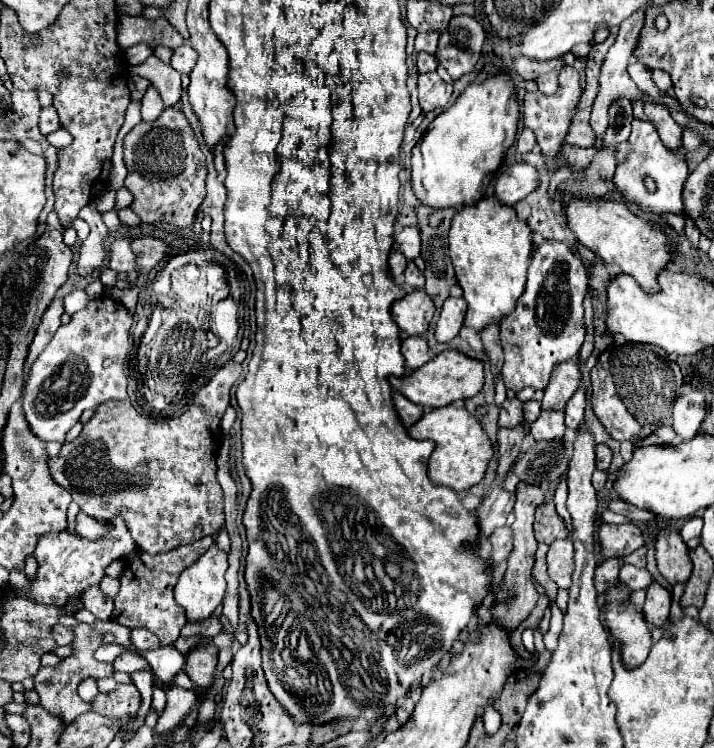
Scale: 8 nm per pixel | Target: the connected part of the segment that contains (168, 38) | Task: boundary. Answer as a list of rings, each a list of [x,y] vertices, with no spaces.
[[[121,15],[117,23],[117,37],[121,47],[131,47],[137,43],[149,43],[151,47],[175,47],[177,41],[185,41],[183,35],[165,17],[149,21],[145,17]]]

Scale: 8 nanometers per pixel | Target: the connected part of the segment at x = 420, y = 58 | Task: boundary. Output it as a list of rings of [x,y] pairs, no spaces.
[[[419,53],[417,55],[417,69],[419,69],[419,73],[431,73],[437,69],[437,59],[429,53]]]

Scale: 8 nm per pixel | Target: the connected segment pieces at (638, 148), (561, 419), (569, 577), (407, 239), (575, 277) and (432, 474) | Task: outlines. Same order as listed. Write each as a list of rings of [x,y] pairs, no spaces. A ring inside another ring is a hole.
[[[633,119],[633,131],[631,131],[629,143],[633,145],[633,153],[615,171],[615,177],[613,177],[615,191],[623,197],[623,201],[627,205],[635,205],[639,211],[643,211],[647,215],[655,215],[655,217],[665,217],[669,213],[683,215],[681,191],[683,191],[683,183],[687,181],[687,175],[689,175],[687,161],[683,157],[667,151],[667,147],[659,139],[659,133],[655,131],[655,127],[643,119]],[[645,175],[649,175],[655,181],[657,189],[653,193],[649,193],[643,183]]]
[[[541,411],[539,419],[529,425],[529,433],[535,441],[557,441],[565,433],[565,413],[563,411]]]
[[[569,539],[555,541],[547,553],[549,577],[559,587],[571,587],[571,583],[573,583],[573,571],[575,571],[573,553],[575,553],[575,549],[573,549],[573,543]]]
[[[405,227],[397,233],[391,251],[399,251],[407,259],[415,259],[419,255],[419,227]]]
[[[545,241],[533,251],[527,273],[527,287],[515,311],[499,325],[505,351],[503,383],[519,393],[525,387],[545,389],[551,371],[567,359],[575,359],[583,345],[583,299],[587,295],[585,265],[569,251],[565,243]]]
[[[453,405],[431,409],[423,415],[423,419],[419,419],[419,423],[409,427],[407,433],[411,439],[431,439],[435,443],[427,469],[427,475],[435,485],[451,487],[455,491],[465,491],[483,481],[487,463],[493,457],[493,449],[479,421],[473,415],[469,415],[465,409],[455,409]]]

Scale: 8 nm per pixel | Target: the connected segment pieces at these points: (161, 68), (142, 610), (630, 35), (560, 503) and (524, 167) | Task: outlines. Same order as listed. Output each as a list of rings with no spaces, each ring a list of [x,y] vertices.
[[[147,59],[143,65],[129,67],[129,71],[147,77],[159,89],[165,107],[173,107],[179,101],[183,93],[181,79],[179,79],[181,75],[173,67],[169,67],[169,63],[163,63],[159,59]]]
[[[207,537],[159,555],[151,555],[139,547],[131,551],[127,559],[121,559],[125,563],[125,569],[121,571],[119,577],[121,589],[115,595],[115,609],[111,615],[113,621],[125,627],[145,627],[161,639],[161,645],[173,645],[179,637],[179,631],[187,623],[183,607],[173,605],[173,587],[179,575],[183,573],[183,569],[195,563],[195,559],[199,559],[199,555],[203,555],[203,551],[207,551],[207,547],[211,547],[213,543],[215,539]]]
[[[643,7],[643,11],[635,11],[635,15],[631,15],[631,19],[625,19],[623,23],[621,23],[621,27],[619,27],[619,35],[617,35],[617,41],[613,43],[613,47],[609,49],[609,53],[607,53],[607,57],[605,57],[605,61],[603,61],[603,67],[601,67],[601,77],[599,77],[599,95],[597,95],[597,99],[595,99],[595,103],[593,103],[593,113],[591,113],[591,125],[593,125],[593,129],[595,131],[599,131],[599,137],[603,139],[603,135],[605,135],[605,131],[607,131],[607,123],[609,123],[609,115],[607,115],[607,109],[609,109],[609,105],[615,101],[615,99],[619,99],[619,97],[627,97],[627,99],[639,99],[639,97],[643,97],[643,99],[649,99],[649,101],[655,101],[655,99],[651,99],[651,97],[647,97],[643,91],[639,91],[637,87],[635,87],[635,83],[631,83],[631,77],[627,75],[627,65],[629,65],[629,57],[633,55],[633,51],[635,51],[635,43],[639,43],[639,29],[643,29],[643,19],[645,19],[645,7]]]
[[[562,480],[558,484],[557,493],[555,493],[553,501],[555,501],[557,513],[563,517],[563,521],[565,521],[567,527],[569,527],[569,525],[571,525],[571,515],[569,515],[569,511],[567,511],[567,495],[569,495],[569,491],[567,491],[567,482],[566,480]]]
[[[515,163],[503,169],[495,181],[495,197],[513,207],[517,201],[525,199],[537,187],[537,171],[527,163]]]

